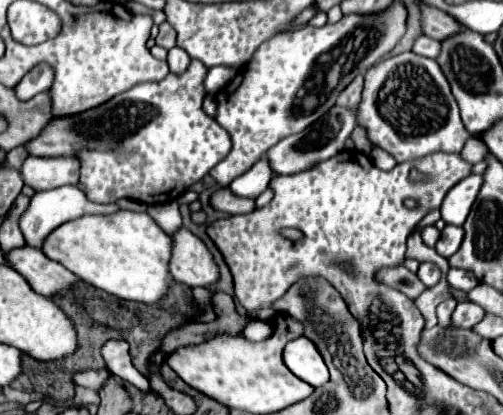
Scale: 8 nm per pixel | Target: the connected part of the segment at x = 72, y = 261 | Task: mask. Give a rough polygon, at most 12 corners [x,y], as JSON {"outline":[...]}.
{"outline":[[148,213],[82,215],[42,251],[82,281],[152,305],[172,239]]}

